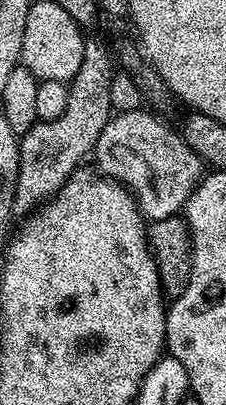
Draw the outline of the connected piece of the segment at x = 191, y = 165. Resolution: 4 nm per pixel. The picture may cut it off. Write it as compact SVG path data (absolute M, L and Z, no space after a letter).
M140 107L125 112L114 112L110 116L107 127L99 135L92 156L97 157L96 168L104 176L120 181L132 193L137 201L137 208L146 222L167 219L178 216L184 210L187 199L195 191L203 176L203 162L201 156L188 145L176 128L164 125L162 118L148 108Z

